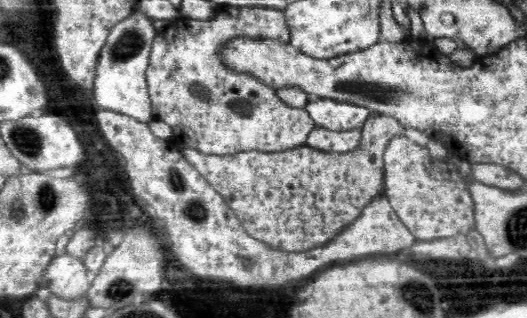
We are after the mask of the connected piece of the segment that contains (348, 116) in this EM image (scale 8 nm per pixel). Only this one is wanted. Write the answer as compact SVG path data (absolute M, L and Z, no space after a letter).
M331 98L308 102L305 108L317 127L338 132L352 130L353 128L360 130L364 122L372 116L364 106L356 106L349 102L340 102Z

